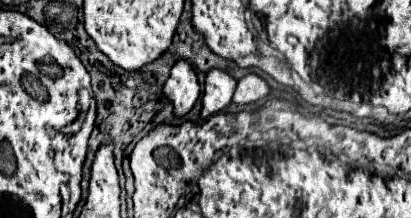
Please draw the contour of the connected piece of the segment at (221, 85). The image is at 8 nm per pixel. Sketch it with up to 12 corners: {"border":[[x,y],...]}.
{"border":[[211,70],[205,78],[201,118],[221,112],[237,80]]}

